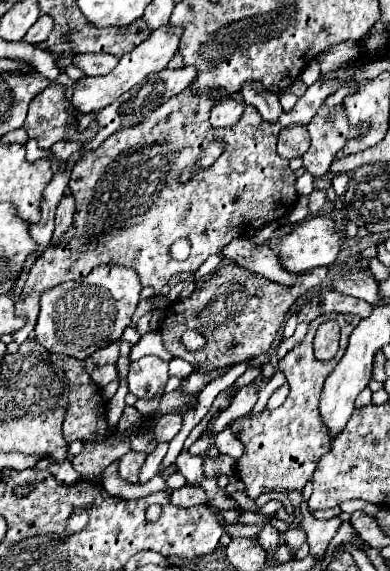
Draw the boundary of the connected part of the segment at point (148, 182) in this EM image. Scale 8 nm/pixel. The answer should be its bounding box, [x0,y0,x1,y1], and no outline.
[22,92,298,294]

